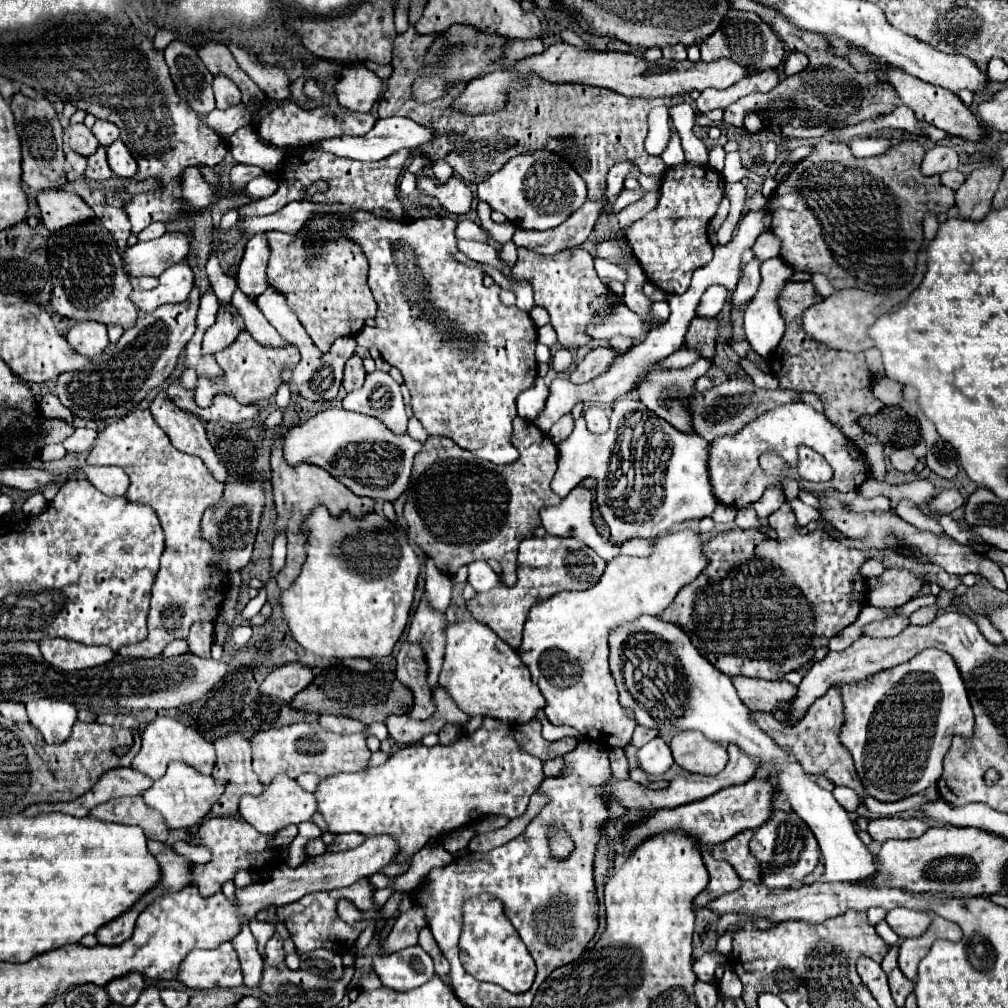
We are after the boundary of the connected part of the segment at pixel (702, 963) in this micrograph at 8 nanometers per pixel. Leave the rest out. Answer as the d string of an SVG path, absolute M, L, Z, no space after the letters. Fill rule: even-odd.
M704 954L702 958L694 960L692 970L698 976L698 980L702 980L702 982L714 982L714 970L716 970L716 964L718 962L720 962L720 958L714 958L710 954Z

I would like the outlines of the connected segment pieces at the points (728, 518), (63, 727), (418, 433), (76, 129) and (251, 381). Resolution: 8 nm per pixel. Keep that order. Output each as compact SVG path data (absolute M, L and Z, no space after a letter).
M718 504L716 510L714 510L714 514L712 514L712 518L714 518L718 524L734 522L734 518L736 518L736 508L726 508L726 506Z
M40 698L26 704L28 718L34 728L44 736L46 744L62 744L68 740L76 718L76 708L68 702Z
M410 418L410 420L408 420L408 432L410 432L412 438L416 438L416 440L420 440L420 442L424 442L424 440L428 438L426 430L422 428L422 424L420 424L416 418Z
M68 124L64 128L64 138L66 138L68 146L82 156L90 156L100 144L84 124Z
M242 330L236 336L236 340L230 346L226 346L224 350L216 352L214 358L226 374L222 392L232 394L242 404L252 404L252 402L260 402L276 394L280 386L280 374L286 369L292 370L298 364L300 353L298 348L292 344L284 348L262 346L252 338L248 330Z

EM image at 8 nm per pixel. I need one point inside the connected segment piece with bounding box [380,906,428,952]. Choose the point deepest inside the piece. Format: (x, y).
(404, 933)

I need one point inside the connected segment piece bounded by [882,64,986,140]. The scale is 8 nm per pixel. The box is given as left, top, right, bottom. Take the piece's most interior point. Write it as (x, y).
(938, 106)

